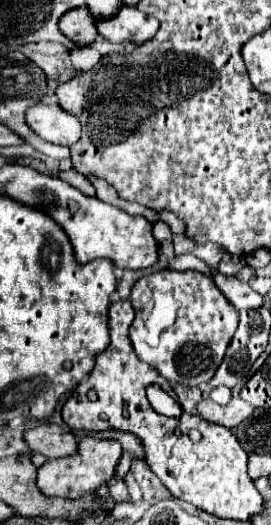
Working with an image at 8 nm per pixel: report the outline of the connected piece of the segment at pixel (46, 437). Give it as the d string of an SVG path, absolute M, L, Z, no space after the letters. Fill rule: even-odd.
M43 423L43 425L31 427L25 431L23 439L33 453L41 453L49 459L71 455L73 449L77 447L75 435L55 423Z

